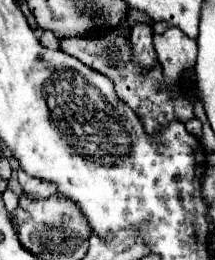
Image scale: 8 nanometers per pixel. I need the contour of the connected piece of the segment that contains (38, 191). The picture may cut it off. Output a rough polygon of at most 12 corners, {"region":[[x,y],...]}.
{"region":[[18,169],[18,181],[24,193],[50,197],[58,185],[38,177],[30,177]]}

